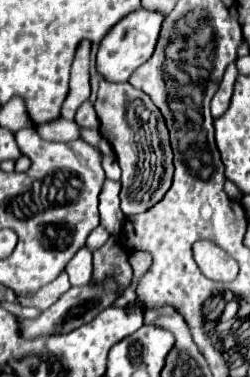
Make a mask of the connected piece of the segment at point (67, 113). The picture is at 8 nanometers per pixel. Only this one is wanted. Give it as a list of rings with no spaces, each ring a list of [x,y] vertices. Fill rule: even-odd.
[[[83,40],[77,46],[75,58],[73,58],[73,66],[71,66],[71,90],[69,96],[61,108],[61,116],[65,120],[73,120],[75,116],[75,108],[79,108],[79,104],[83,104],[89,98],[91,92],[91,84],[89,84],[89,54],[91,54],[91,42]]]

